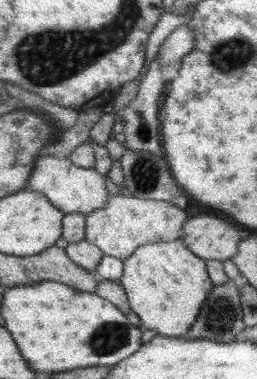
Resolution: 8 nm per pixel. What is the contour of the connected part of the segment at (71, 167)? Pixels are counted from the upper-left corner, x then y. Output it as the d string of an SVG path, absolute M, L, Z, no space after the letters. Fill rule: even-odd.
M54 155L40 156L37 158L35 172L32 173L28 188L45 194L60 210L66 214L90 214L100 210L109 201L106 190L107 178L96 169L87 169L78 166L69 158L60 158Z

